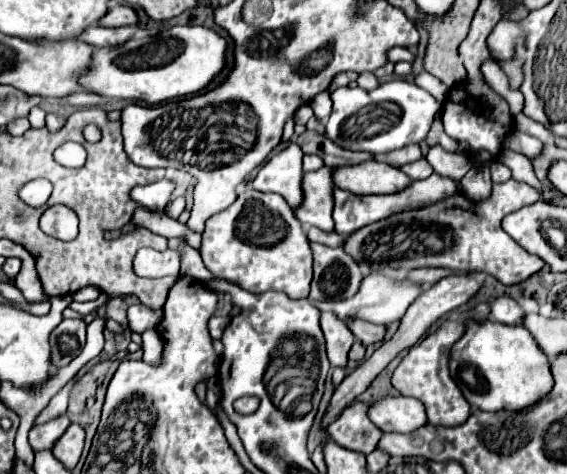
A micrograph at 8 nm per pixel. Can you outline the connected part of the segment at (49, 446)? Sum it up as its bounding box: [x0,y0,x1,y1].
[29,414,71,452]

